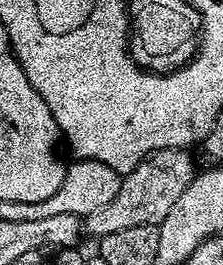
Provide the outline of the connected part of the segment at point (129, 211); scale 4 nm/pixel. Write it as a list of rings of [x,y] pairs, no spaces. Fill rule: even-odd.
[[[168,148],[152,153],[142,160],[135,170],[124,173],[121,189],[103,210],[95,210],[95,214],[84,217],[83,228],[94,238],[111,234],[115,230],[127,230],[127,226],[147,226],[155,224],[160,226],[163,218],[171,211],[171,206],[187,190],[187,186],[194,178],[193,156],[189,148]]]

